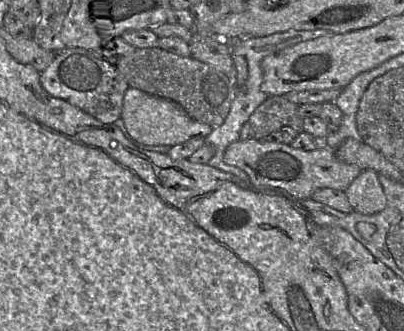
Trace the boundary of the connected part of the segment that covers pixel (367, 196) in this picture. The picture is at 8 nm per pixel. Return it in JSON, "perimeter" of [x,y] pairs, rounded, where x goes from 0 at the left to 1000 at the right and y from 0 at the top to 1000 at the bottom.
{"perimeter":[[[901,514],[851,577],[874,637],[918,650],[955,625],[958,601],[938,529],[923,514]]]}

